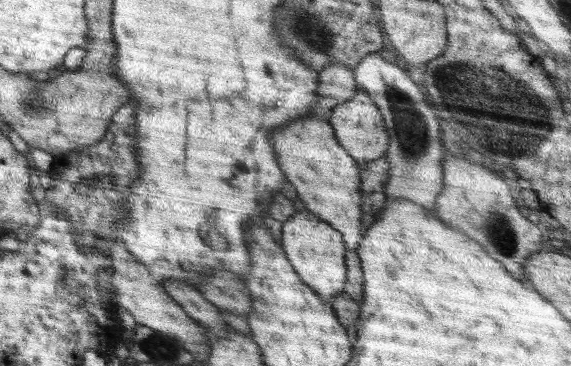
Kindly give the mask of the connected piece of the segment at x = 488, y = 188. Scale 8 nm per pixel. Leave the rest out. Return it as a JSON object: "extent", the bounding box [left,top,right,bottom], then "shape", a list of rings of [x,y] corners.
{"extent":[436,152,542,281],"shape":[[[447,152],[441,166],[443,190],[436,196],[437,217],[448,227],[458,228],[480,243],[492,259],[508,269],[512,277],[524,281],[520,267],[527,257],[540,251],[542,235],[534,223],[518,213],[519,205],[516,207],[516,203],[520,202],[514,196],[512,188],[504,182],[498,171],[488,171],[482,165],[466,161],[462,156],[454,157]]]}

